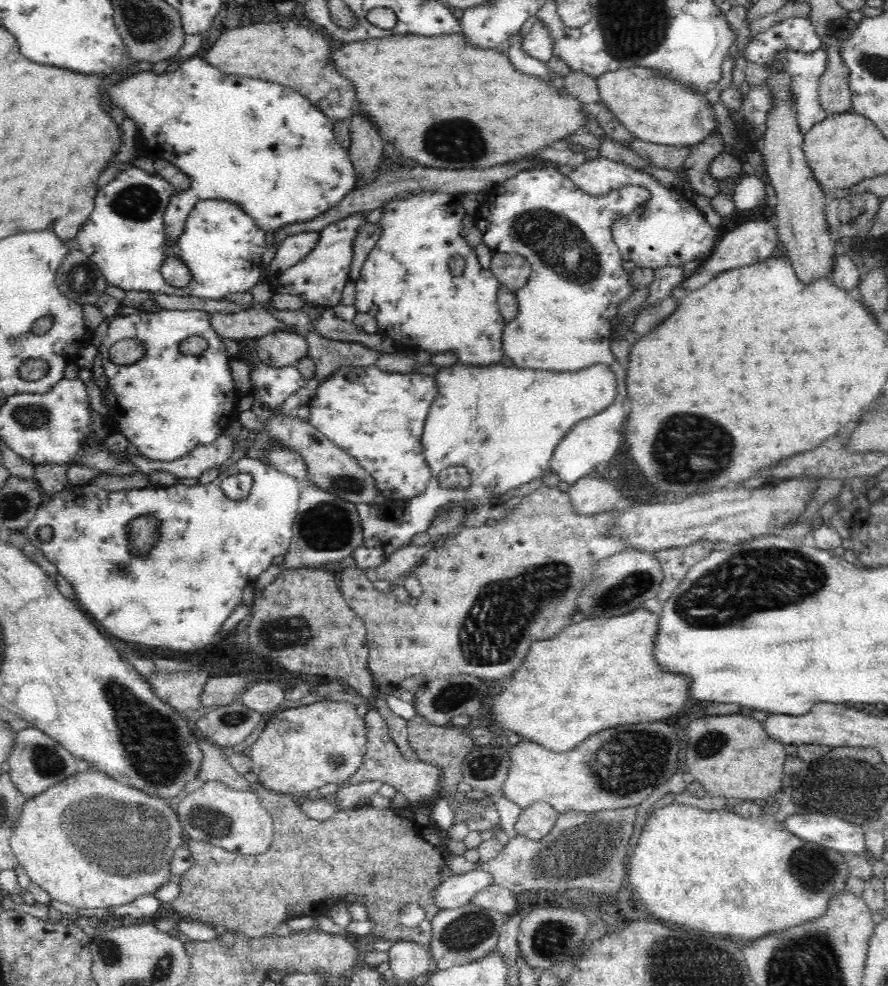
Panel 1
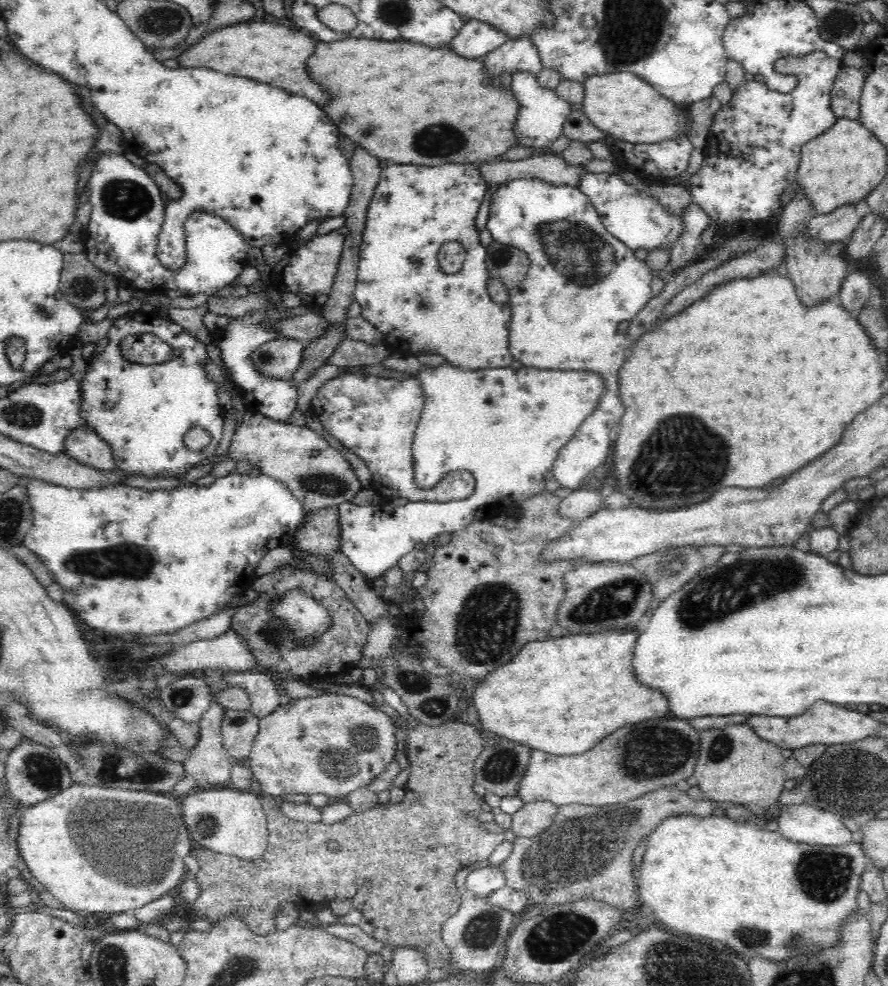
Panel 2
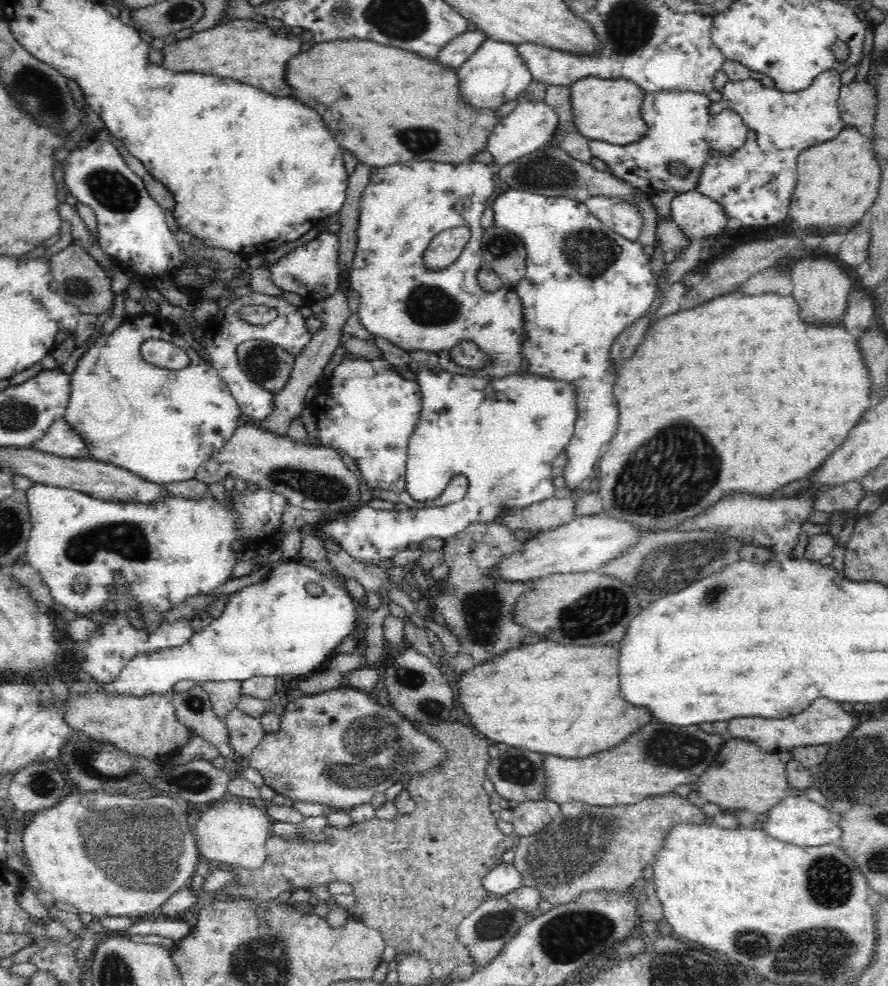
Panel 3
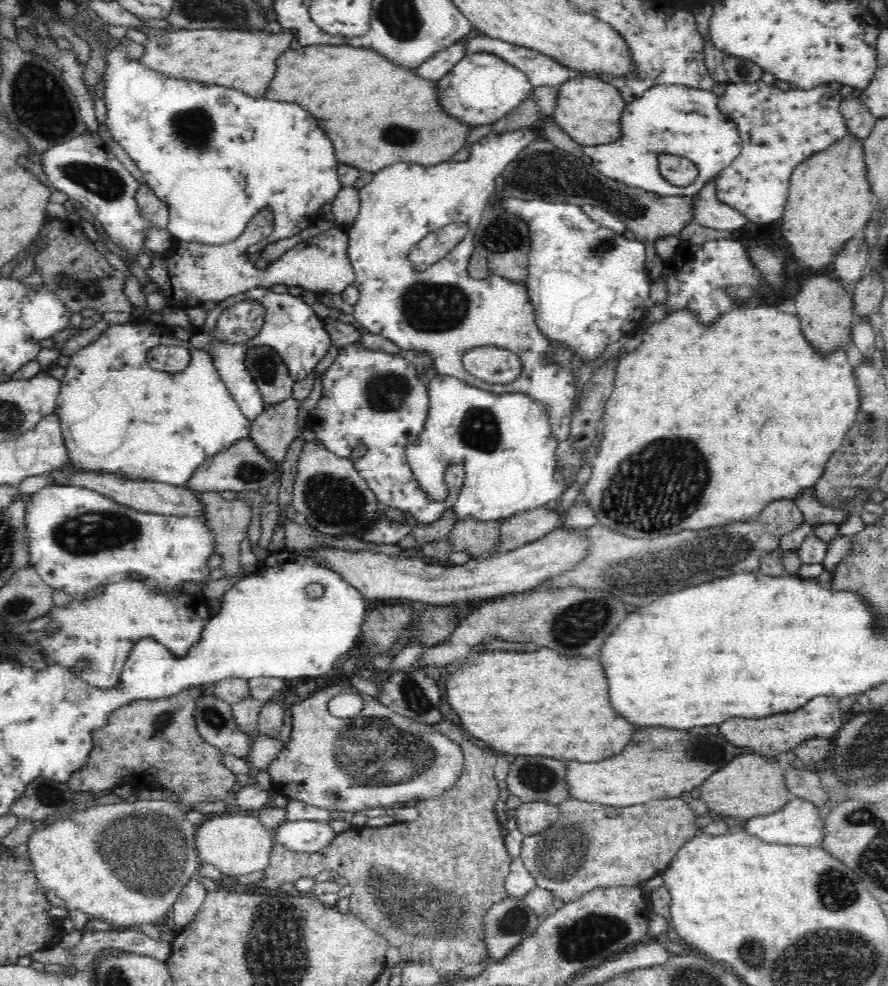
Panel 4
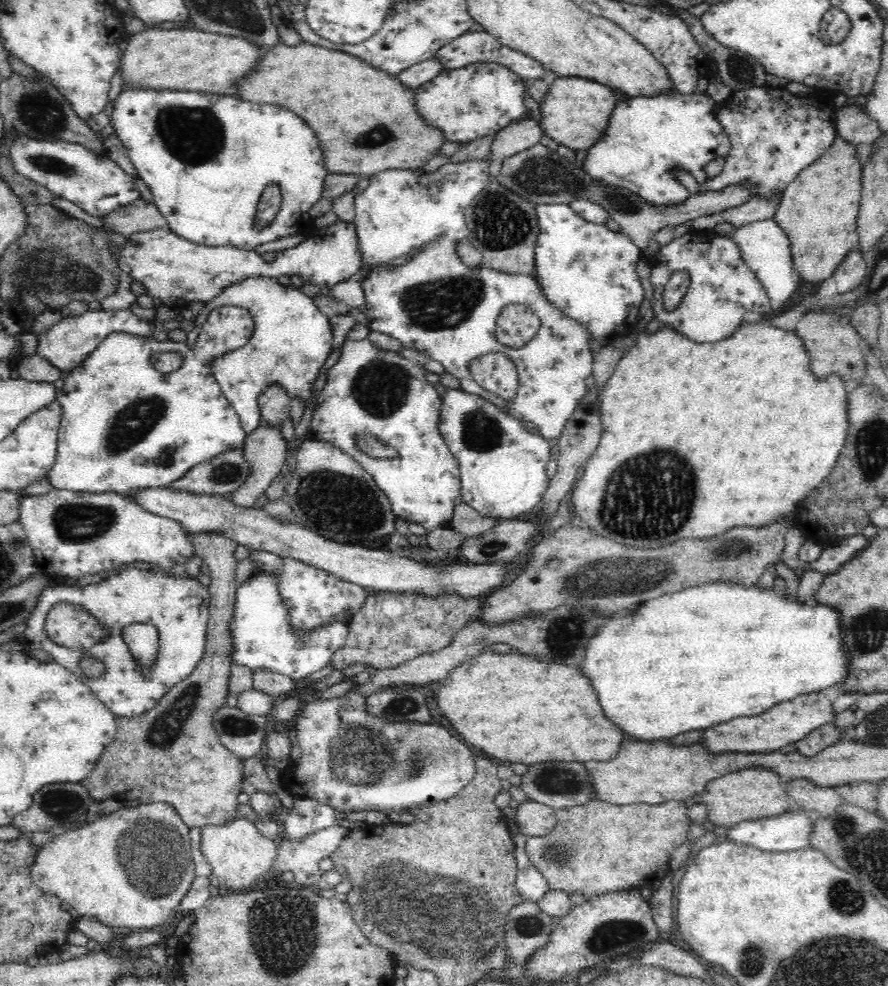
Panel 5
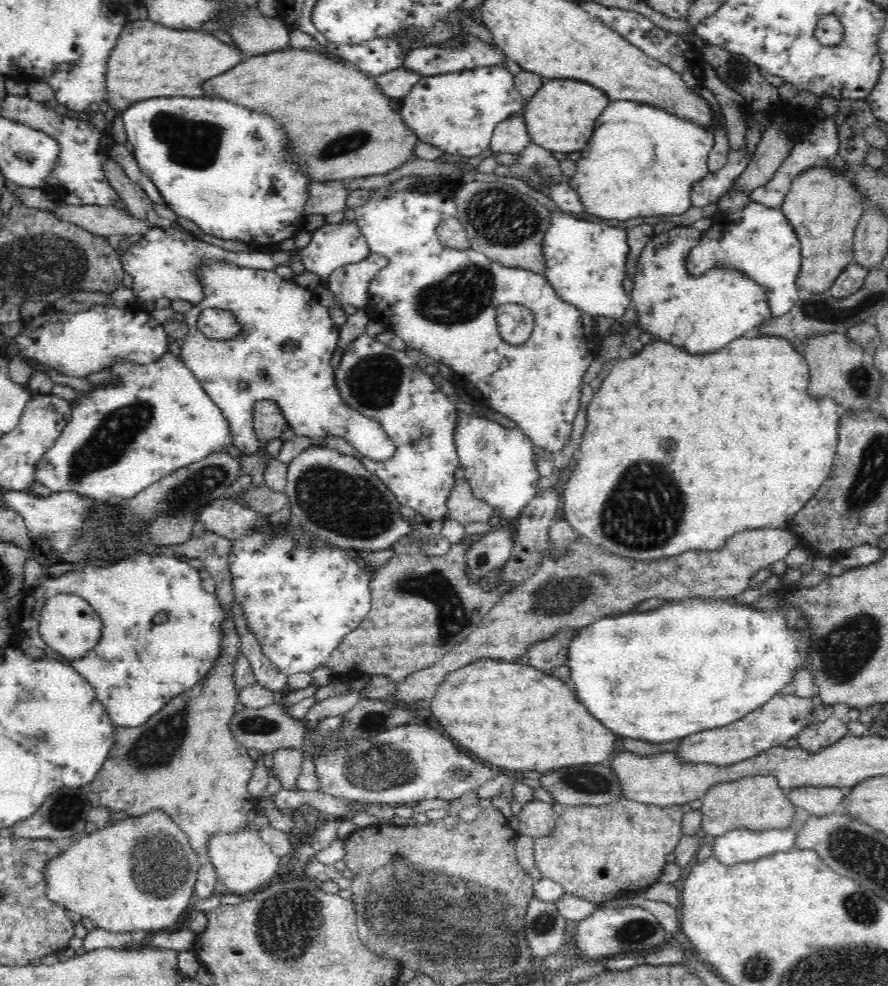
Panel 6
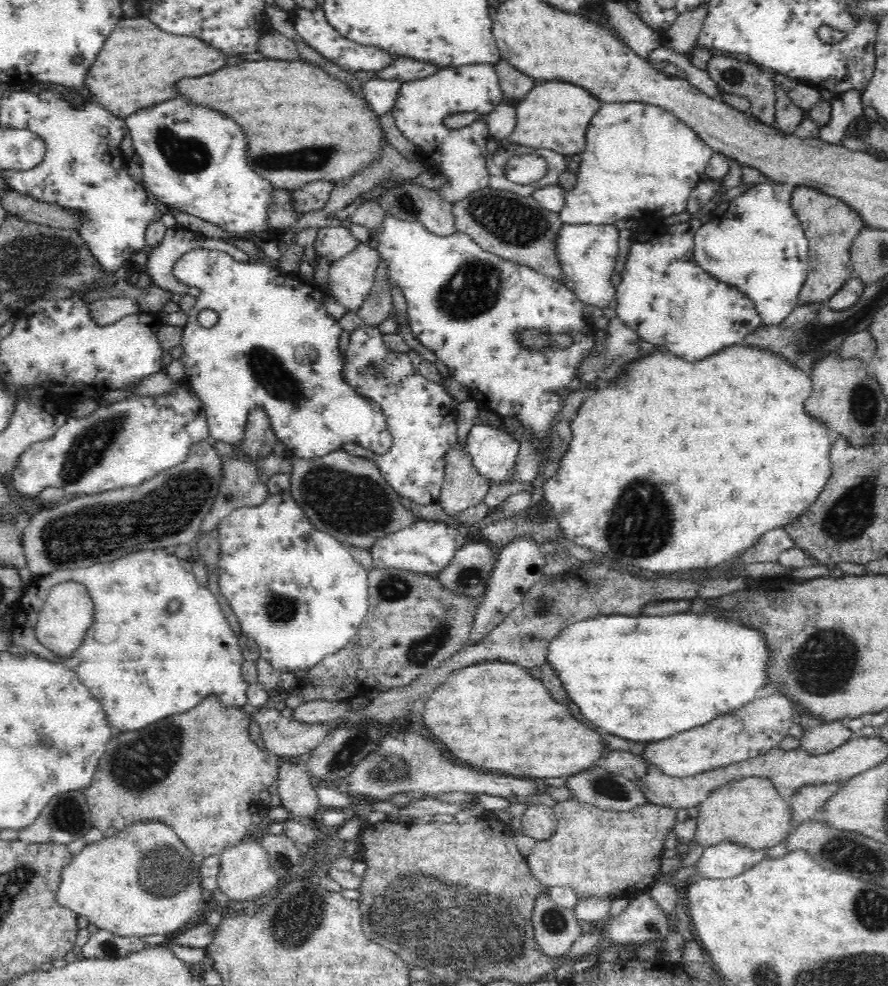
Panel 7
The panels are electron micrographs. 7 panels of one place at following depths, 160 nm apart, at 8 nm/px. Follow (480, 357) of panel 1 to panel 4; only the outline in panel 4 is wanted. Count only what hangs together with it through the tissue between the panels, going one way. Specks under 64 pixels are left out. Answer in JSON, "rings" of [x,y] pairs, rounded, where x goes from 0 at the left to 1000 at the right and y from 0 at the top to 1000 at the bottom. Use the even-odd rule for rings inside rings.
{"rings":[[[590,129],[568,136],[550,135],[532,146],[530,157],[526,163],[502,163],[476,169],[471,165],[449,164],[440,166],[420,175],[417,186],[404,191],[405,211],[401,223],[390,231],[392,236],[392,258],[400,285],[404,294],[404,305],[399,311],[400,329],[412,337],[426,339],[440,345],[452,355],[482,357],[489,365],[489,372],[494,380],[511,381],[511,384],[536,391],[556,400],[586,398],[601,405],[616,416],[622,440],[628,448],[637,448],[642,440],[643,415],[649,404],[649,385],[644,376],[628,371],[619,358],[620,347],[604,331],[602,312],[596,304],[590,286],[573,285],[565,280],[551,278],[550,282],[532,282],[527,276],[529,260],[534,258],[534,239],[543,223],[543,215],[559,191],[563,191],[566,172],[590,152],[604,143],[604,129]],[[510,225],[527,227],[527,237],[516,245],[495,266],[486,268],[480,276],[473,276],[459,264],[462,254],[484,235],[495,233]],[[538,352],[560,352],[575,356],[586,363],[589,375],[577,388],[551,389],[530,381],[521,373],[523,356]]]}

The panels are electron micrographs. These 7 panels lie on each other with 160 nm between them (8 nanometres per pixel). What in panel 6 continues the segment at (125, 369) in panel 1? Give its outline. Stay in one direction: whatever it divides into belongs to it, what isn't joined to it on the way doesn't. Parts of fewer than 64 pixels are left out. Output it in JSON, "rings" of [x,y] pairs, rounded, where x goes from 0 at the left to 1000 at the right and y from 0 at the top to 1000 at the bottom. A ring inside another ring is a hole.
{"rings":[[[230,312],[223,331],[236,345],[261,345],[270,339],[270,327],[261,316],[249,312]],[[188,356],[181,365],[171,369],[150,369],[149,367],[131,367],[124,371],[124,377],[128,380],[128,389],[115,389],[115,391],[106,391],[104,398],[84,404],[80,408],[80,422],[70,437],[70,440],[63,444],[63,448],[50,458],[50,462],[45,469],[41,471],[41,481],[38,481],[39,489],[45,489],[60,500],[63,499],[83,499],[92,501],[95,504],[104,505],[108,508],[123,508],[127,511],[135,511],[135,507],[144,507],[161,499],[167,493],[175,491],[178,487],[203,477],[209,475],[212,471],[230,467],[234,460],[243,457],[255,457],[257,452],[261,452],[261,439],[257,426],[253,426],[248,413],[236,405],[235,401],[230,397],[225,387],[221,384],[217,377],[214,376],[209,369],[200,361],[195,361]]]}

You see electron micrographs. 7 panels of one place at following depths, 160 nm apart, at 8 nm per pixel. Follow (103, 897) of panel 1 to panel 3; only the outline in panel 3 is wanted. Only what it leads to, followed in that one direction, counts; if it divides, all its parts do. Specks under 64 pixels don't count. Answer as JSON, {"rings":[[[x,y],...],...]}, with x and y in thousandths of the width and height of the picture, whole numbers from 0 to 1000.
{"rings":[[[172,801],[171,803],[80,803],[70,808],[60,818],[41,823],[30,834],[26,843],[26,862],[32,869],[35,885],[44,895],[44,899],[61,912],[83,919],[91,926],[102,926],[109,930],[171,930],[171,925],[189,915],[200,903],[213,898],[221,886],[224,871],[227,871],[222,860],[222,855],[216,839],[209,835],[211,826],[205,822],[206,813],[200,808],[188,806],[186,803]]]}

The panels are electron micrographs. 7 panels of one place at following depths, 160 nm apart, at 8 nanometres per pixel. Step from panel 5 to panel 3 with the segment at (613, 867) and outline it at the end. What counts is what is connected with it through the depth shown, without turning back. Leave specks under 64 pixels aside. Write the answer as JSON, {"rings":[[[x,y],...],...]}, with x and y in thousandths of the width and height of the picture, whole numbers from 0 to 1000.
{"rings":[[[759,802],[748,804],[747,806],[729,807],[716,815],[691,816],[688,818],[667,817],[653,812],[642,812],[635,815],[630,815],[630,827],[625,828],[624,832],[618,834],[614,840],[610,840],[607,844],[600,845],[598,848],[581,849],[581,855],[578,859],[580,863],[578,878],[581,879],[583,884],[586,884],[588,889],[590,889],[589,898],[607,901],[610,913],[617,914],[623,919],[644,916],[651,913],[651,911],[653,911],[653,909],[660,905],[681,904],[682,906],[713,906],[715,905],[714,896],[718,891],[724,890],[724,882],[729,877],[736,876],[739,866],[741,866],[741,863],[745,862],[745,860],[748,860],[748,852],[750,852],[752,845],[757,844],[757,840],[759,840],[760,836],[793,836],[797,833],[798,832],[795,830],[795,825],[793,825],[791,818],[779,815],[779,812],[777,812],[775,809],[768,809],[768,807],[762,806],[759,804]]]}

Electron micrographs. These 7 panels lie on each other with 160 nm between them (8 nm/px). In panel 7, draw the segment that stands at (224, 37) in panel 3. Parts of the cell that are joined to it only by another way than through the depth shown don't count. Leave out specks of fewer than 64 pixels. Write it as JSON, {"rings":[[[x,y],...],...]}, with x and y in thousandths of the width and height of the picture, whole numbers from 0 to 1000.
{"rings":[[[167,17],[137,18],[126,37],[122,37],[122,43],[107,61],[108,65],[95,79],[95,85],[110,99],[110,103],[122,110],[122,114],[142,120],[158,110],[198,99],[198,87],[205,79],[221,79],[243,73],[255,67],[257,59],[248,50],[230,45],[225,38],[194,37],[182,32]]]}

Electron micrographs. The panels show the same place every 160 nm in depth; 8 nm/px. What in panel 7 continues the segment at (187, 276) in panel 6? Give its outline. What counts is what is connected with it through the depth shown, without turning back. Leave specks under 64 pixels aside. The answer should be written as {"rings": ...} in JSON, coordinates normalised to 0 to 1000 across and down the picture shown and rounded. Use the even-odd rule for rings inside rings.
{"rings":[[[199,226],[196,230],[187,232],[185,243],[181,243],[180,247],[168,253],[163,276],[164,278],[168,278],[171,286],[173,286],[176,290],[187,296],[194,297],[197,303],[205,302],[209,300],[209,298],[222,301],[224,299],[224,293],[203,286],[199,283],[199,280],[195,277],[198,265],[203,264],[204,260],[207,260],[207,258],[218,253],[250,255],[257,257],[261,262],[264,262],[264,264],[275,267],[279,267],[280,263],[279,256],[261,248],[261,246],[255,246],[248,242],[234,242],[227,238],[220,237],[220,235],[216,235],[203,228],[203,226]],[[123,302],[110,305],[104,305],[99,309],[99,315],[104,319],[104,324],[111,330],[119,331],[120,329],[128,329],[132,325],[144,320],[145,318],[153,318],[159,315],[155,306],[146,302]]]}

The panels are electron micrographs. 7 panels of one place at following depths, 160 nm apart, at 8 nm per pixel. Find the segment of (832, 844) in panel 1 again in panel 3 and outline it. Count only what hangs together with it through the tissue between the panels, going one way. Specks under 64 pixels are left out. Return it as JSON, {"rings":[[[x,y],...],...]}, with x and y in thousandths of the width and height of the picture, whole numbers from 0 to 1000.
{"rings":[[[907,807],[882,809],[865,824],[866,831],[860,834],[860,842],[872,852],[901,859],[919,859],[946,854],[949,845],[946,837],[935,831],[932,820],[921,816]]]}

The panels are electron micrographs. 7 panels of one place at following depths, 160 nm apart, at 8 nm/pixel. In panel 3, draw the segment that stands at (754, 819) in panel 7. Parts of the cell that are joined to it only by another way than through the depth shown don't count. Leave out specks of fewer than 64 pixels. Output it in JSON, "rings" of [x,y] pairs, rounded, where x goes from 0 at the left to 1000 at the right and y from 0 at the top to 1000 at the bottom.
{"rings":[[[818,748],[811,763],[785,791],[786,802],[796,813],[811,816],[814,824],[838,822],[848,826],[860,826],[887,807],[890,797],[886,790],[886,774],[876,769],[876,764],[859,762],[845,751]]]}

